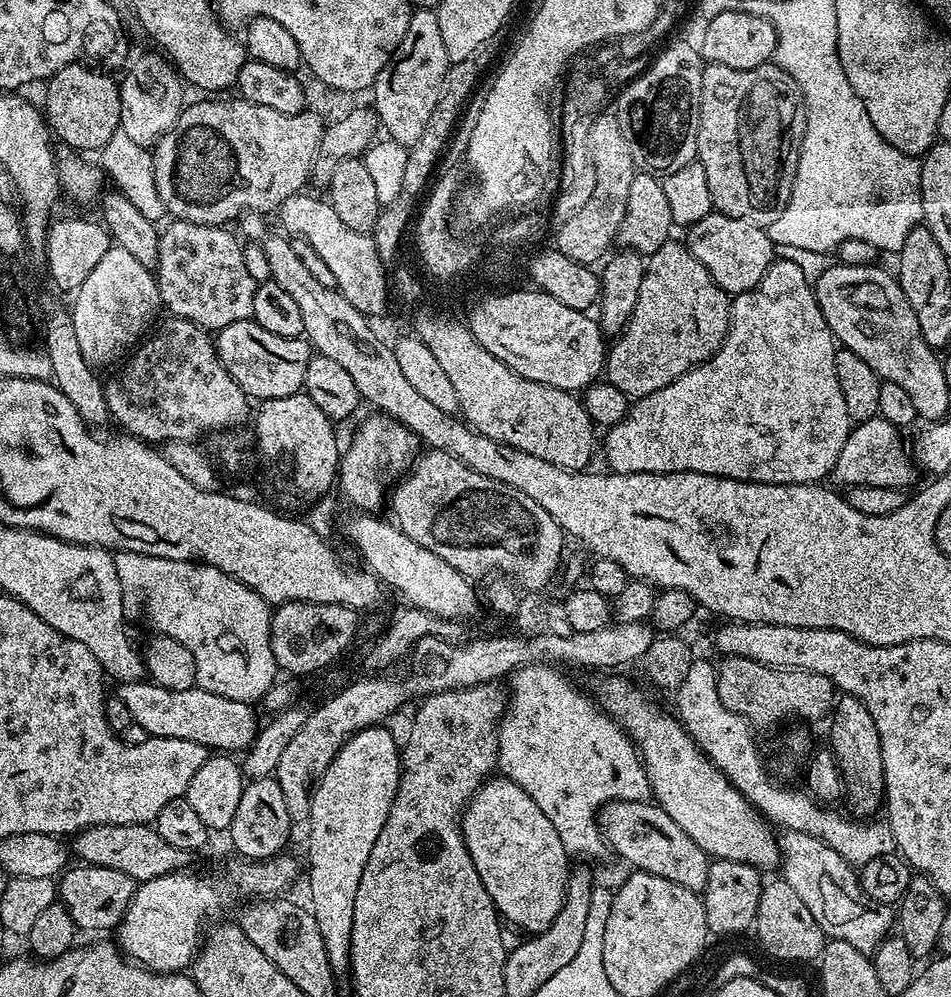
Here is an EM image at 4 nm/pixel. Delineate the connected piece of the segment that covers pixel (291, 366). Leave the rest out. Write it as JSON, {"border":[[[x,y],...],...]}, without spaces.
{"border":[[[253,319],[230,322],[230,326],[215,333],[214,343],[218,358],[230,378],[238,382],[245,396],[256,402],[286,398],[301,391],[306,366],[314,355],[307,339],[299,336],[278,338],[278,334],[270,334],[270,330],[262,330],[262,326],[258,326]]]}

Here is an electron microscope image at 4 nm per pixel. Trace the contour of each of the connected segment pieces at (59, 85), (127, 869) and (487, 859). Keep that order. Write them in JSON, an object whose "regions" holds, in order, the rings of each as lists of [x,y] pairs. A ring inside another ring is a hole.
{"regions":[[[[77,62],[64,65],[62,70],[56,71],[53,76],[48,78],[45,85],[47,88],[44,104],[42,103],[42,111],[49,129],[55,137],[57,135],[66,144],[65,147],[76,152],[83,152],[82,150],[98,152],[104,148],[106,142],[119,129],[121,116],[119,83],[109,76],[111,76],[109,73]]],[[[103,824],[75,833],[70,848],[77,861],[106,866],[110,870],[122,870],[122,874],[130,874],[130,878],[137,882],[153,880],[171,872],[178,872],[189,867],[190,853],[178,850],[178,846],[170,846],[162,834],[156,832],[155,827],[147,824]]],[[[503,774],[493,775],[472,795],[464,814],[460,817],[460,832],[464,835],[466,850],[470,850],[470,858],[474,858],[474,866],[478,870],[478,878],[482,878],[482,886],[486,886],[486,894],[494,902],[496,911],[505,921],[508,920],[524,934],[545,932],[558,918],[558,910],[562,910],[566,898],[566,886],[570,871],[570,855],[563,848],[562,839],[554,830],[550,819],[542,814],[542,809],[513,780]]]]}

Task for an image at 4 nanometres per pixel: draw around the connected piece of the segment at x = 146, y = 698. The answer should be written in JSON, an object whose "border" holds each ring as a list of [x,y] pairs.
{"border":[[[143,679],[121,683],[118,695],[130,710],[132,723],[142,726],[150,736],[186,738],[186,742],[198,742],[202,747],[220,754],[240,754],[252,744],[258,731],[252,704],[222,698],[222,694],[210,694],[210,690],[202,690],[199,686],[172,690]]]}

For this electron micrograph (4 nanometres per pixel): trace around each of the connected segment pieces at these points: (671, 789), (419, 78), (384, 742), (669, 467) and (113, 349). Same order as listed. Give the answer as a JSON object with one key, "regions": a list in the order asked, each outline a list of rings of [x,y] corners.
{"regions":[[[[620,674],[601,676],[604,677],[597,682],[594,691],[595,703],[636,745],[655,803],[666,810],[666,814],[670,814],[670,818],[674,818],[674,822],[678,822],[698,846],[702,846],[709,858],[746,862],[761,870],[775,869],[781,858],[773,825],[712,763],[687,727],[675,715],[667,716],[654,701],[644,700],[643,690],[623,680]]],[[[416,8],[410,18],[410,26],[406,26],[406,34],[402,34],[402,42],[398,42],[388,65],[380,71],[370,89],[371,95],[376,95],[374,111],[379,127],[383,131],[385,128],[391,139],[411,146],[422,138],[422,130],[426,130],[426,122],[430,122],[430,114],[434,114],[434,106],[438,106],[438,94],[449,63],[435,11]]],[[[373,726],[363,728],[344,743],[338,750],[338,754],[330,762],[330,766],[315,781],[312,790],[312,805],[306,821],[308,827],[308,900],[314,922],[318,922],[318,931],[322,933],[322,942],[326,942],[326,954],[330,958],[330,966],[337,977],[344,978],[349,975],[350,963],[348,955],[352,945],[352,931],[354,930],[354,898],[358,894],[358,882],[362,882],[362,870],[366,870],[366,858],[370,858],[370,850],[374,850],[374,842],[378,842],[378,834],[382,834],[382,826],[386,826],[386,818],[390,814],[390,806],[394,806],[394,794],[398,794],[398,782],[400,781],[400,769],[402,767],[402,748],[392,737],[388,726]]],[[[777,259],[766,270],[764,279],[767,281],[766,286],[753,288],[750,292],[735,293],[730,304],[728,337],[710,359],[704,360],[686,374],[674,378],[670,386],[662,386],[662,390],[654,390],[654,394],[639,397],[629,407],[626,418],[622,418],[622,422],[618,422],[603,433],[604,456],[608,459],[607,467],[611,471],[622,474],[693,472],[735,480],[753,480],[763,484],[814,484],[823,481],[825,479],[823,476],[827,477],[831,473],[834,462],[838,462],[838,454],[842,454],[842,446],[846,446],[846,438],[854,424],[846,410],[846,398],[842,398],[842,386],[838,386],[836,369],[838,341],[832,335],[830,326],[818,306],[810,276],[808,280],[807,274],[794,261]]],[[[115,246],[106,250],[86,282],[76,289],[74,299],[70,304],[74,338],[78,338],[82,358],[96,370],[103,364],[115,365],[153,327],[156,311],[162,308],[153,269],[142,266],[127,250]]]]}

